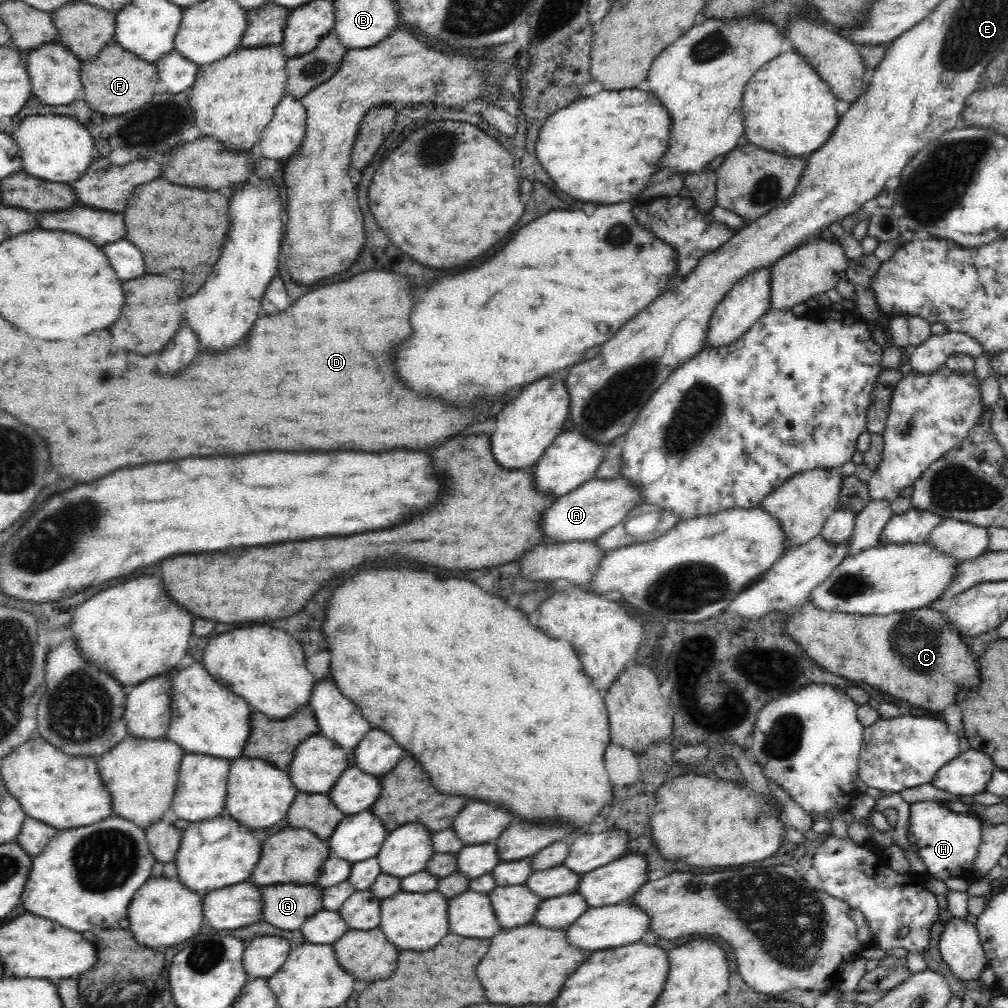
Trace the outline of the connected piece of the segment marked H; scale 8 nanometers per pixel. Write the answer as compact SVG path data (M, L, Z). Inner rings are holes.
M938 801L916 802L910 808L909 832L914 836L914 848L922 858L928 873L944 881L948 878L960 878L969 884L976 879L972 873L972 864L982 838L982 819L969 812L956 813L945 808Z

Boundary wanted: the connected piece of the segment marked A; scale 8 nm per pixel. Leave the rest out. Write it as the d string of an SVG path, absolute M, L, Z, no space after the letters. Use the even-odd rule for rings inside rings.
M624 477L587 480L540 512L544 540L554 543L594 540L624 520L624 516L641 503L642 495Z

